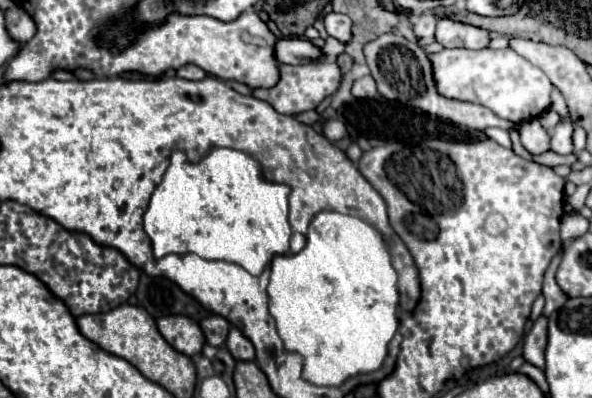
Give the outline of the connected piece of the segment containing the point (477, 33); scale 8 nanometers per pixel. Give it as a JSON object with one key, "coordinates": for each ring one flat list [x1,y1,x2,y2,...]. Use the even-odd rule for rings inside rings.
{"coordinates":[[439,18,435,40,445,48,473,48,481,50,489,46,489,32,477,26,455,22,449,18]]}

